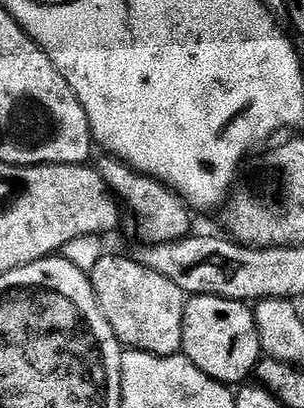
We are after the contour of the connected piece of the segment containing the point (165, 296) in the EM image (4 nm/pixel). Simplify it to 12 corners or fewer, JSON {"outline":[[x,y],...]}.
{"outline":[[108,251],[91,266],[121,346],[183,350],[186,295]]}

